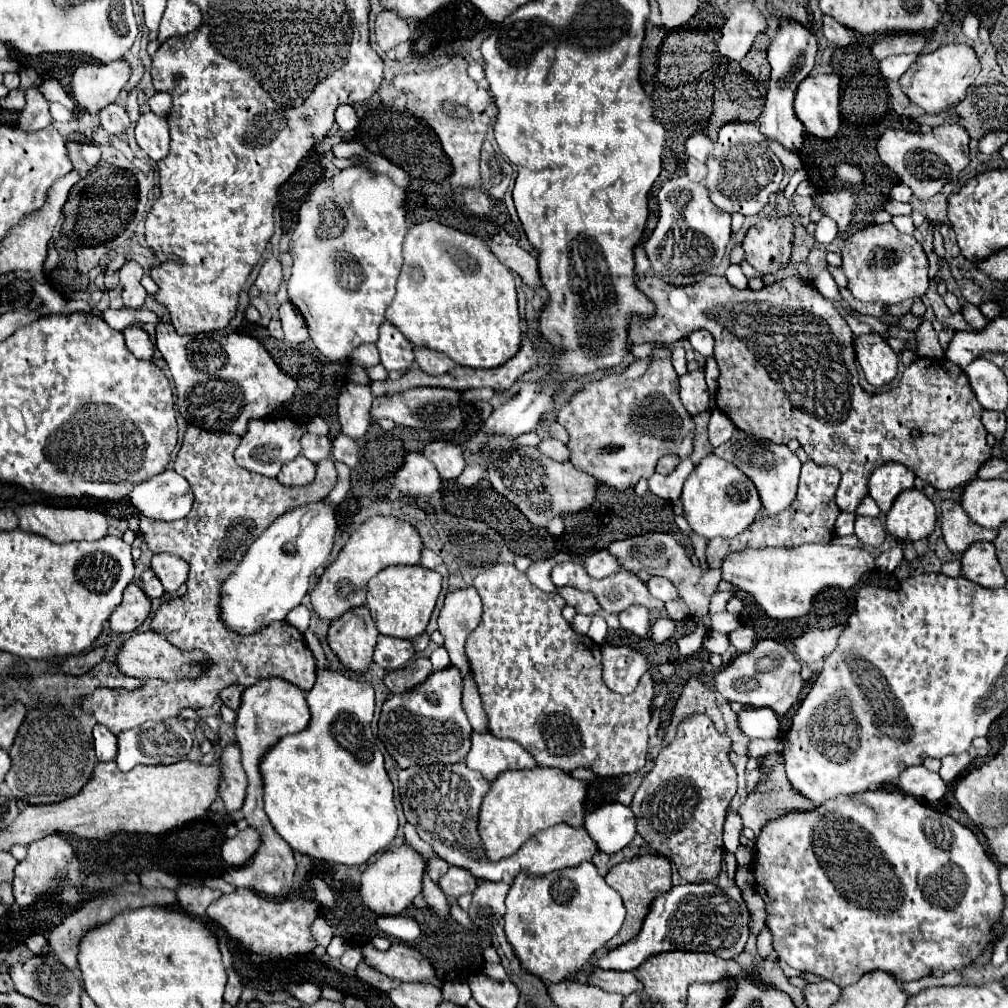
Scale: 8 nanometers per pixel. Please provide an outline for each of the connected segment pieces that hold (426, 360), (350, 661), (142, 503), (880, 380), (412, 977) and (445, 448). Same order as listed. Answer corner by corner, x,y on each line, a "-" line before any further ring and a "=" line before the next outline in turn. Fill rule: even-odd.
414,347
414,355
416,355
416,363
420,365
422,371
426,371
428,375
442,375
448,373
456,363
452,363
452,359
440,351
430,351
430,349
422,349
422,347
=
366,607
346,611
334,619
328,629
328,645
340,657
342,665
364,673
372,663
378,629
=
166,469
130,491
132,505
150,519
176,521
192,509
190,485
174,471
=
860,335
854,341
856,359
872,385
886,385
898,373
898,353
882,335
=
394,941
388,951
378,951
374,945
364,945
362,949
364,961
368,967
388,975
396,981
406,983
420,983
420,981
432,981
436,979
432,963
416,949
=
432,441
424,447
422,453
436,465
444,481
456,479
464,471
464,455
460,445
452,445
446,441

